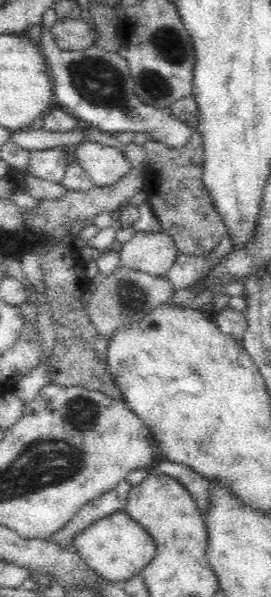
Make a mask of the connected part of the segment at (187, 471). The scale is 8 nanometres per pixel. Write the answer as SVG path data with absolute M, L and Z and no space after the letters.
M159 457L158 462L151 471L157 475L171 477L181 483L187 489L193 500L199 503L199 509L204 514L209 506L209 481L200 474L193 472L189 467L175 464L169 460Z

